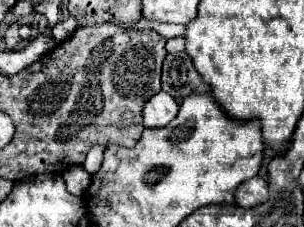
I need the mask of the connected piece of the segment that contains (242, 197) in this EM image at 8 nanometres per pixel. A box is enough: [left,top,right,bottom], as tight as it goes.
[236,176,268,208]

